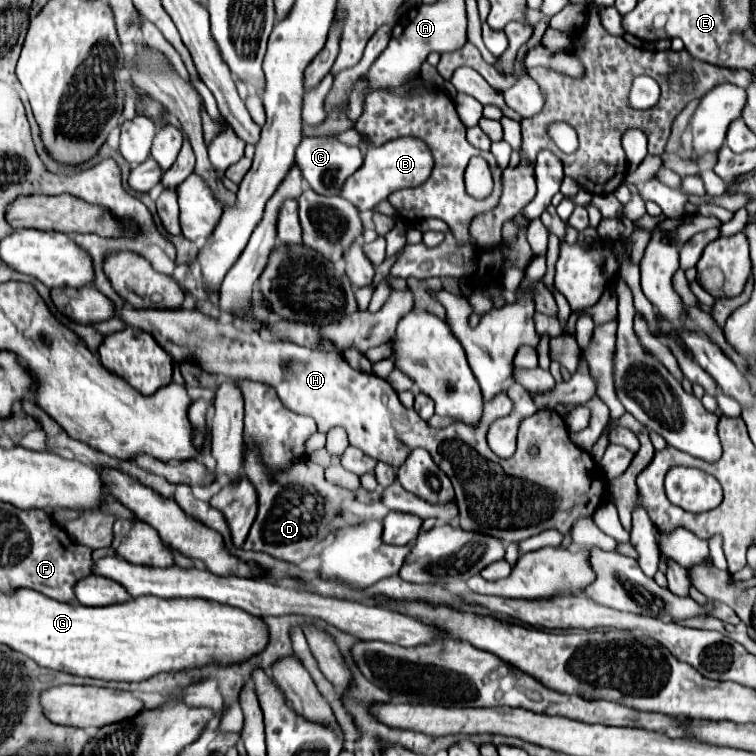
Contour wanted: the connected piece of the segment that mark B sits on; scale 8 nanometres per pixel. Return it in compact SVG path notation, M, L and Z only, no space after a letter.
M400 137L380 147L370 147L364 157L364 165L346 181L340 195L352 201L352 205L358 211L372 211L380 201L388 199L390 193L404 187L422 185L430 177L432 169L434 169L434 157L428 145L424 145L424 141L416 137Z

